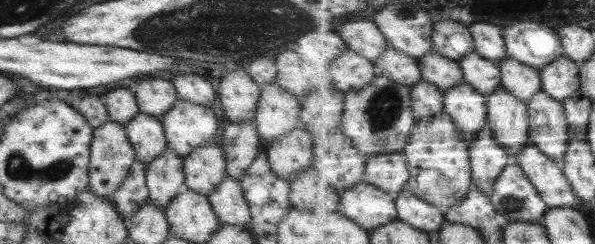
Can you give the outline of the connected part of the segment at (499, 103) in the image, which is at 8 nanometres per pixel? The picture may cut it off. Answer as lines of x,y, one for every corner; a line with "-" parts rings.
504,86
489,97
489,124
495,130
495,137
506,146
514,160
514,155
523,152
532,142
531,138
531,110
529,103
524,102
512,94

